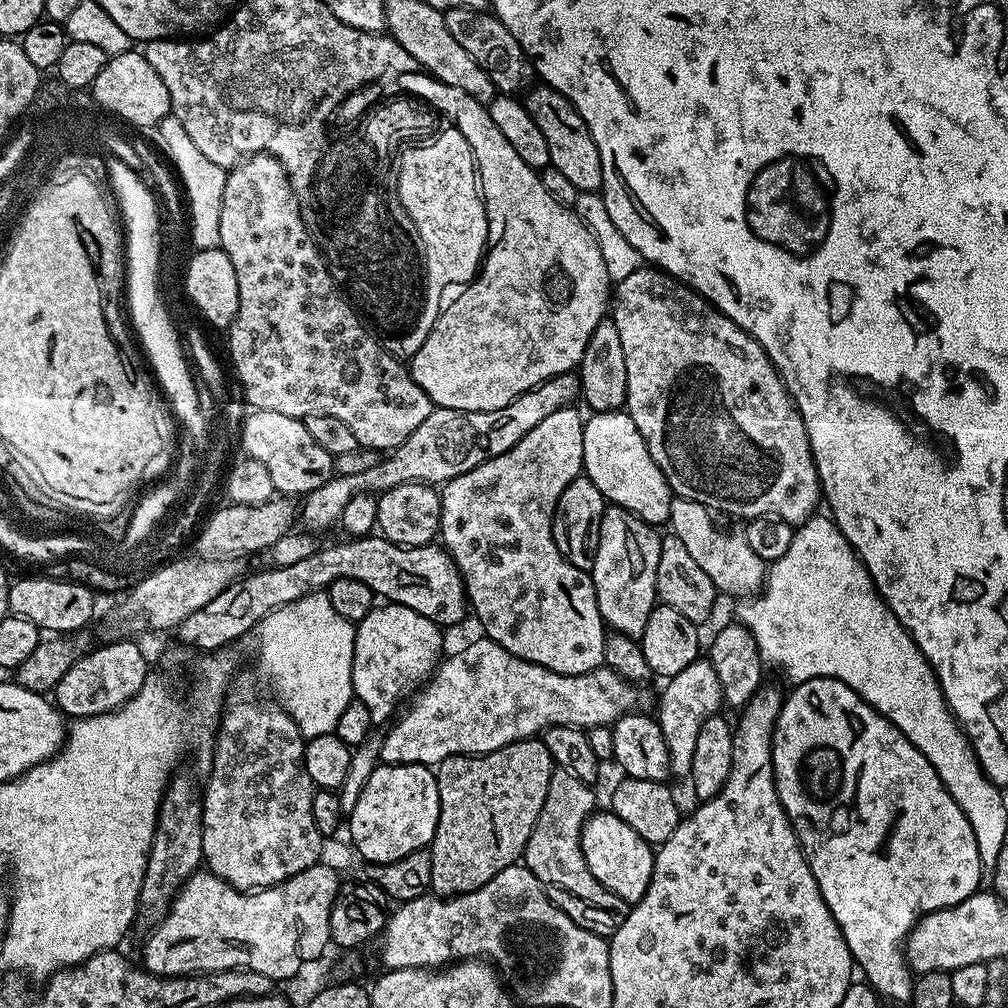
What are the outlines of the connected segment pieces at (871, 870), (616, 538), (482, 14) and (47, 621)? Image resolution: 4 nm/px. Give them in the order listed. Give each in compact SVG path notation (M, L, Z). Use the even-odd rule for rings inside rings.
M819 676L795 685L791 690L792 693L787 693L784 696L784 704L780 707L778 722L774 726L774 734L772 735L772 765L774 766L778 798L786 810L792 829L800 839L800 847L803 848L804 857L807 858L810 870L818 882L822 898L842 930L842 938L846 938L846 946L850 946L850 954L855 967L859 971L860 968L864 971L865 977L863 976L863 979L868 987L876 993L877 997L883 999L885 996L888 1000L911 1001L914 973L908 967L906 959L906 937L912 931L913 926L927 912L937 912L943 908L954 906L973 896L981 887L982 869L978 858L978 842L974 842L974 830L970 830L970 822L966 822L966 814L962 814L958 802L954 802L954 798L950 798L948 792L941 791L939 793L940 801L932 808L934 773L930 762L926 762L924 756L918 755L910 741L882 713L876 712L858 693L850 690L850 686L846 686L846 682L835 680L829 676ZM915 760L917 768L916 772L912 772L912 763ZM903 808L916 808L916 820L907 820L900 813Z
M605 507L600 523L600 541L590 573L596 591L600 616L613 632L638 638L650 622L652 609L658 603L656 579L661 533L653 525L640 520L630 510Z
M450 8L444 12L444 21L458 46L462 46L462 50L466 50L466 54L470 54L470 58L474 58L474 62L478 62L482 70L486 70L497 93L520 94L533 83L531 80L534 80L534 69L531 60L522 50L518 38L514 38L514 34L510 34L510 30L506 30L506 26L491 11Z
M28 576L25 580L13 579L8 586L8 611L21 616L48 634L76 634L92 620L96 612L93 589L76 584L70 579L51 580L48 576Z

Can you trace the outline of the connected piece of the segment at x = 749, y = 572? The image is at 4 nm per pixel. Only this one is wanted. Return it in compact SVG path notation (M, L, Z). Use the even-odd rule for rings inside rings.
M673 499L668 515L671 535L682 538L682 543L686 545L686 550L702 566L702 571L710 577L710 582L714 582L717 593L728 596L744 596L751 598L766 583L766 562L750 550L748 541L739 535L727 536L724 532L716 529L716 524L712 521L713 513L706 505L696 501Z

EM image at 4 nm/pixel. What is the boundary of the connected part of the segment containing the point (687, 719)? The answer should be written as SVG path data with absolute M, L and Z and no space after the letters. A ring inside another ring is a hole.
M697 658L694 662L690 662L686 670L678 670L678 674L671 676L665 684L668 685L665 686L664 693L658 696L658 704L660 700L658 723L666 738L666 748L670 750L670 773L673 777L688 778L691 777L694 766L694 745L698 743L698 730L702 730L702 722L706 722L706 718L717 715L724 704L722 686L718 682L718 674L714 672L714 666L706 658Z

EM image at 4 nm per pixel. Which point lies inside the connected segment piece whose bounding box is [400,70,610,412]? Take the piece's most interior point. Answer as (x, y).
(525, 317)

